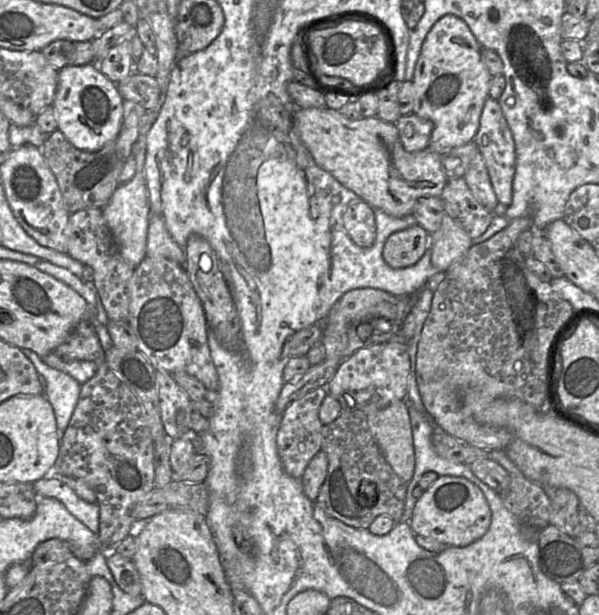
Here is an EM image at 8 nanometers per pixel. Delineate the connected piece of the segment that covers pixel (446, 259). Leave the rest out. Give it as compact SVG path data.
M445 215L440 228L430 234L431 263L440 272L446 272L466 255L473 239L452 217Z

